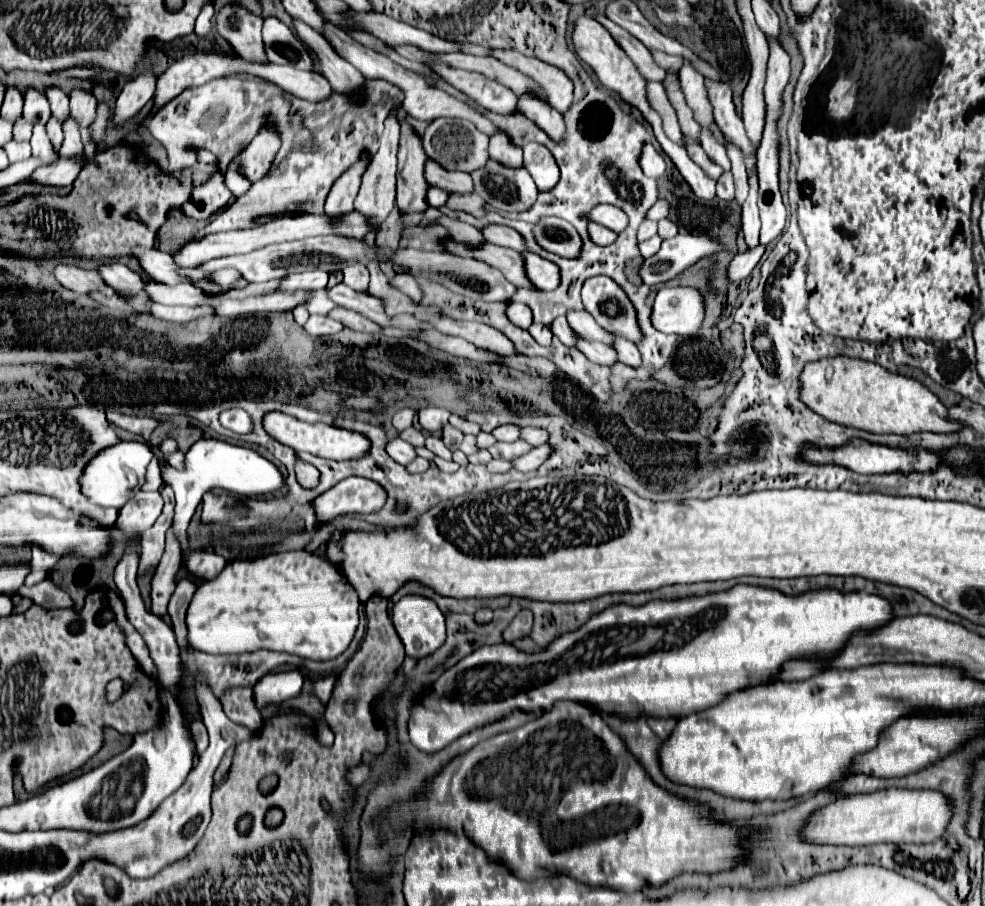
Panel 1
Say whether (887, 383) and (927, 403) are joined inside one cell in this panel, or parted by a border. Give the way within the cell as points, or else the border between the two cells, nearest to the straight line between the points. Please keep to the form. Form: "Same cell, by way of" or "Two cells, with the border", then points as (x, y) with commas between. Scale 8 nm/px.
Same cell, by way of (907, 388)

